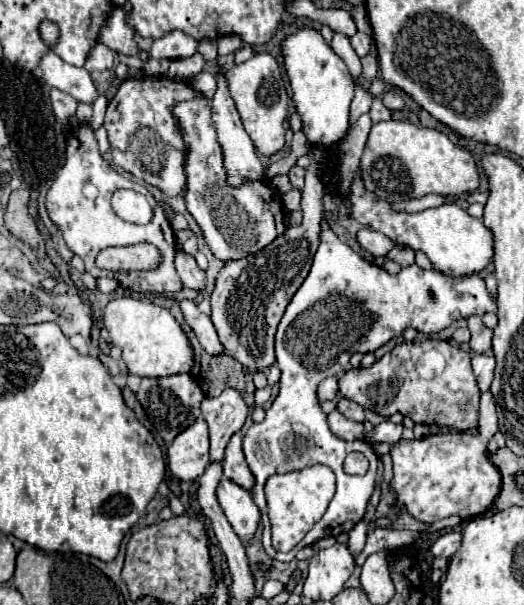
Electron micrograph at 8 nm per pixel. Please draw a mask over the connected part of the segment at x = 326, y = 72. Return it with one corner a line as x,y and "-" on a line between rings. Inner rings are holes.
298,26
280,44
284,70
292,88
292,102
302,116
304,132
310,144
336,144
348,128
348,110
354,96
354,80
344,60
330,48
322,34
310,26

